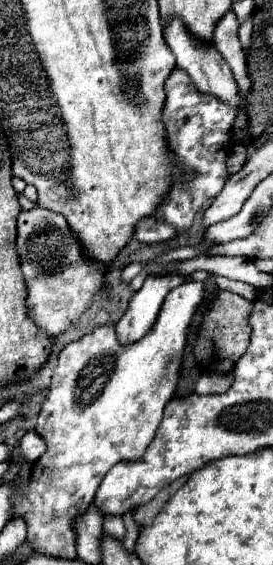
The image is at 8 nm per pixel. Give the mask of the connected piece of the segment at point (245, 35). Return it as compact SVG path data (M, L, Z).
M249 16L249 18L239 26L239 40L241 40L245 52L247 52L247 48L251 46L251 32L253 32L253 18Z

